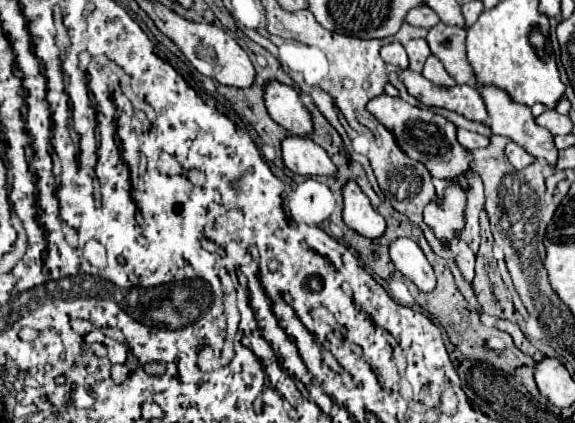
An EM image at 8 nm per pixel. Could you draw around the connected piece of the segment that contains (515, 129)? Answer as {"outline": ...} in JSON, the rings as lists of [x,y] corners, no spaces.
{"outline":[[[479,88],[481,98],[485,100],[487,112],[489,112],[489,128],[499,134],[499,136],[507,136],[513,142],[517,142],[519,146],[523,146],[529,154],[533,154],[535,158],[543,158],[549,164],[557,164],[557,146],[553,144],[553,136],[547,128],[541,128],[533,122],[533,114],[531,108],[527,104],[513,104],[513,100],[509,100],[509,92],[501,92],[501,88]]]}

